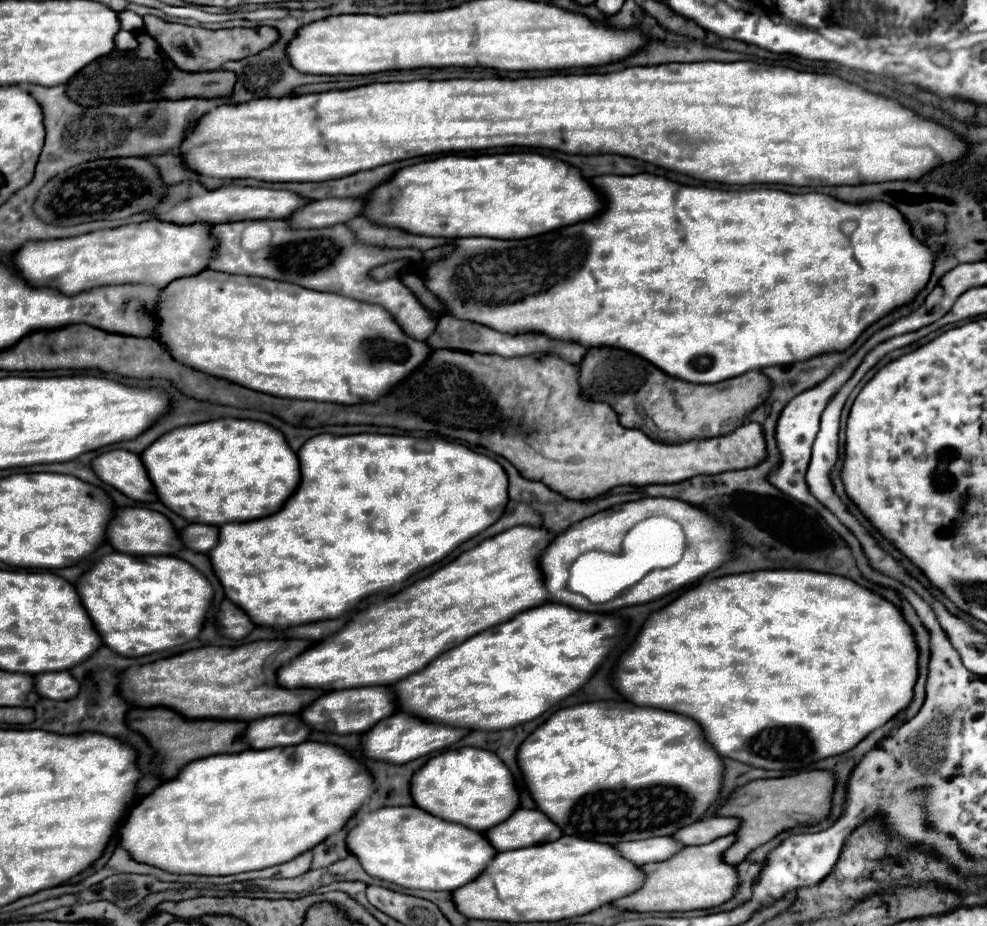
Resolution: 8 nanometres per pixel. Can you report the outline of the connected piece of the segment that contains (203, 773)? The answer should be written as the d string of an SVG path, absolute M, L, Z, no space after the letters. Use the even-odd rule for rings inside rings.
M304 742L298 746L288 746L288 748L270 748L270 750L244 750L240 754L218 754L218 756L208 756L194 760L186 764L176 778L160 784L156 790L152 790L148 796L144 796L128 814L128 820L124 822L124 828L120 830L120 840L118 844L134 858L136 862L160 868L170 874L198 874L198 876L228 876L228 874L240 874L240 872L250 872L250 870L262 870L268 866L284 864L302 852L314 848L320 844L328 834L338 832L352 814L356 814L362 804L370 798L372 794L372 776L366 772L362 764L358 764L354 758L350 758L342 748L332 746L332 744L318 744L318 742Z

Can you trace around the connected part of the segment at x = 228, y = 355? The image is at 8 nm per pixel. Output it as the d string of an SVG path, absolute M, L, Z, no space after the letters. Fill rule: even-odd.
M202 270L196 276L180 278L176 282L170 282L164 288L164 308L160 308L160 336L156 336L156 338L164 344L164 348L168 348L168 352L170 352L170 356L174 356L174 360L180 360L180 364L184 364L184 366L196 368L198 372L208 372L210 376L214 374L224 380L232 380L234 384L240 384L244 388L264 392L270 396L346 404L346 406L360 404L362 400L374 402L376 396L386 394L404 376L408 376L412 372L412 368L416 370L416 366L420 366L428 358L428 354L432 352L432 348L426 342L418 342L418 340L412 340L410 336L406 336L402 332L402 328L396 324L396 320L384 308L380 308L376 304L364 304L364 302L346 298L346 296L338 296L338 294L312 292L312 290L300 288L296 284L280 284L276 280L264 280L258 276L230 276L230 274L216 272L216 270Z

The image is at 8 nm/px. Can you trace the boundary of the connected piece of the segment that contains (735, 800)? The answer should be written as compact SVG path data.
M810 770L800 772L784 778L770 778L770 780L752 780L736 788L730 798L716 810L718 816L732 816L740 820L740 828L734 832L736 842L722 854L726 864L738 864L746 858L746 854L776 834L794 828L816 824L824 820L830 812L830 798L834 792L834 774L828 770Z

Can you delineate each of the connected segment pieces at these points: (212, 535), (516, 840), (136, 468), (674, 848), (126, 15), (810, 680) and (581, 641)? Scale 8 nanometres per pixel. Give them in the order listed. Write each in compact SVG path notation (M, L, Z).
M188 524L178 534L180 542L194 552L208 552L218 540L218 528L208 524Z
M518 808L508 820L504 820L504 824L488 828L484 834L498 852L504 852L554 842L562 836L562 830L542 812Z
M108 450L92 460L94 474L108 486L120 490L138 502L156 502L154 486L140 462L140 456L128 450Z
M666 836L666 838L652 838L652 840L636 840L636 842L614 844L614 848L628 862L632 862L636 866L642 866L642 864L648 864L648 862L668 860L668 856L674 856L682 848L682 844L676 844L676 840L670 840Z
M120 12L118 14L120 16L120 20L122 20L122 30L130 30L130 32L138 32L138 30L142 30L142 26L144 26L144 22L142 22L142 18L138 16L138 14L134 14L134 12Z
M754 570L744 574L702 580L700 584L682 592L668 606L652 612L646 618L636 640L620 656L618 664L610 674L612 686L628 702L636 706L652 706L684 714L702 726L706 740L722 758L732 758L742 764L750 764L754 768L764 770L802 770L808 764L814 764L822 758L852 750L862 738L866 738L872 730L884 726L892 716L896 716L902 708L906 708L912 702L916 678L918 650L914 644L914 634L910 626L904 622L900 610L850 578L812 570Z
M548 602L540 608L532 608L532 612L520 612L520 616L514 616L508 624L500 624L496 628L488 628L488 632L480 632L480 636L472 636L472 640L466 640L432 660L432 664L416 672L416 676L408 676L408 680L400 680L390 688L396 692L396 700L400 700L398 712L424 718L426 722L484 732L508 730L538 718L556 702L582 688L622 638L624 628L626 622L620 618L580 612L564 604Z

